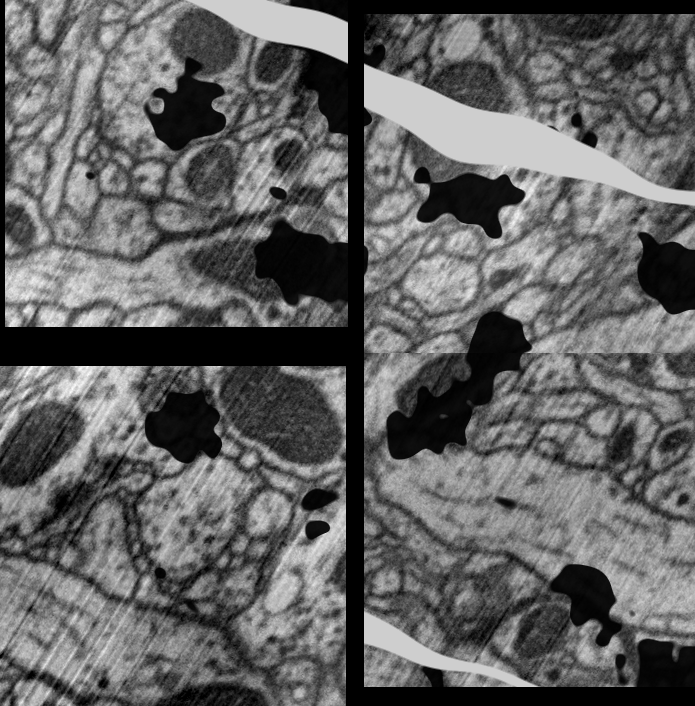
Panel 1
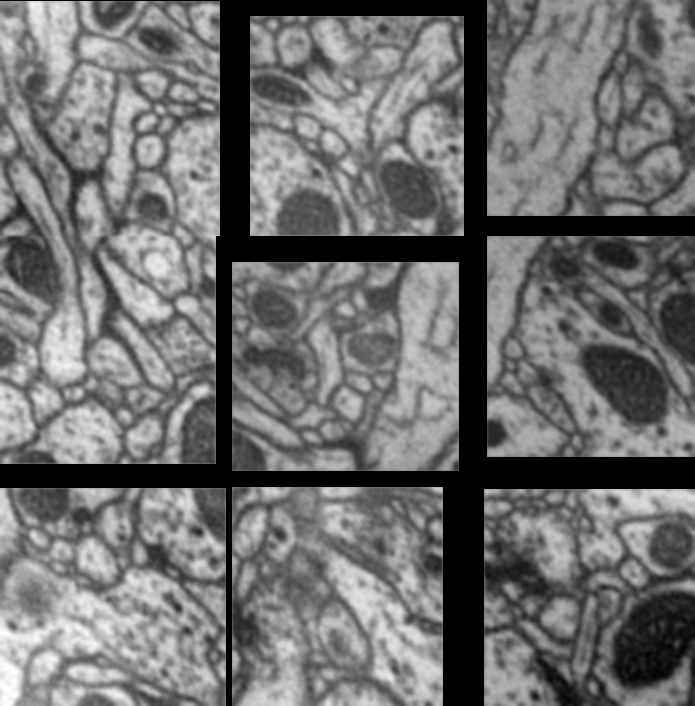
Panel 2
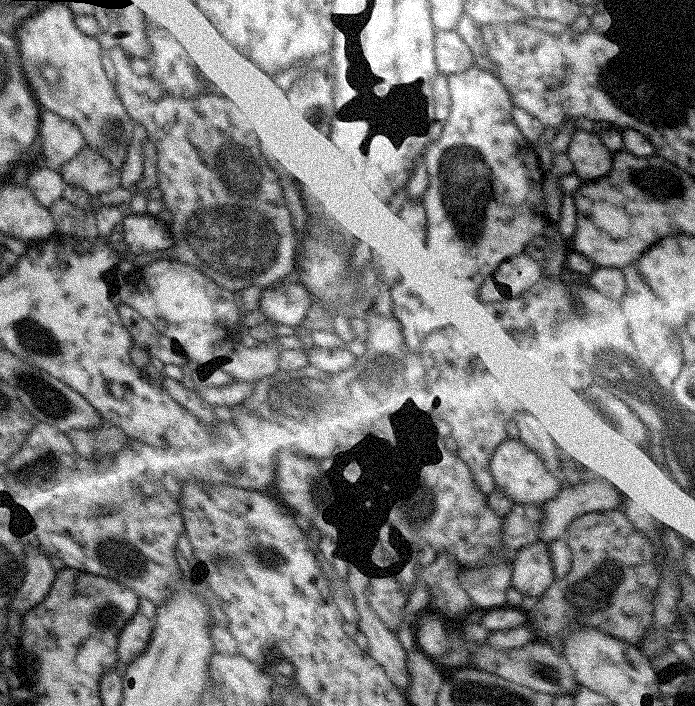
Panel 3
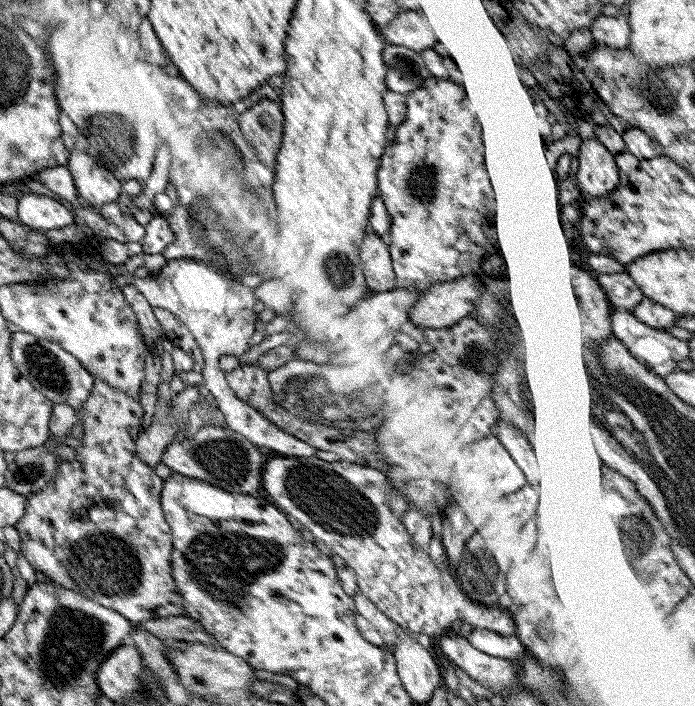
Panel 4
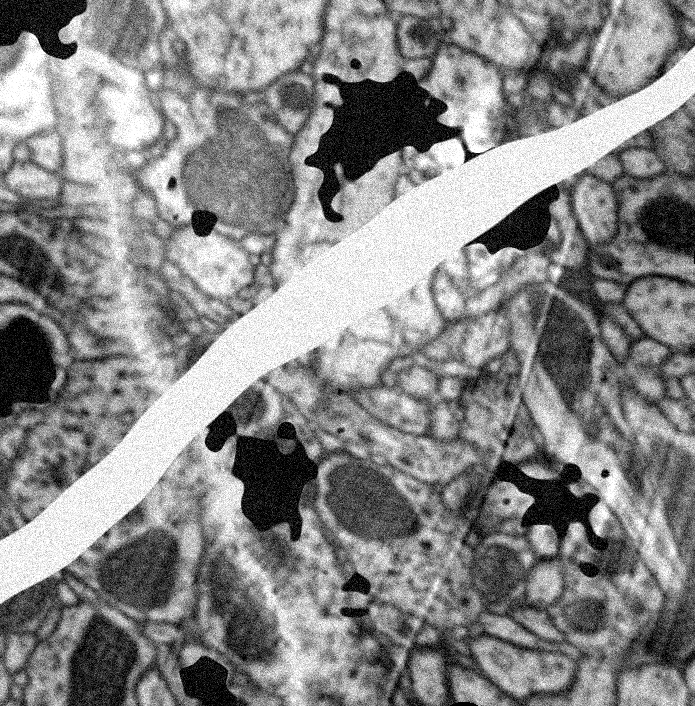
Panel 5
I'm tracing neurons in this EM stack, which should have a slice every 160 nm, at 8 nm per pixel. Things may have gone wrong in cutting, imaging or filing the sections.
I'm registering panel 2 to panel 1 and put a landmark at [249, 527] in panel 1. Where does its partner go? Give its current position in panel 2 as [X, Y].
[533, 612]

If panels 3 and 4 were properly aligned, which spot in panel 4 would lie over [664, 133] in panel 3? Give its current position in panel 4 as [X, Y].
[668, 135]

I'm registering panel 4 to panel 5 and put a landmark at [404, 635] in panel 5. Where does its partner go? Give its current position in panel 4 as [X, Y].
[398, 644]

